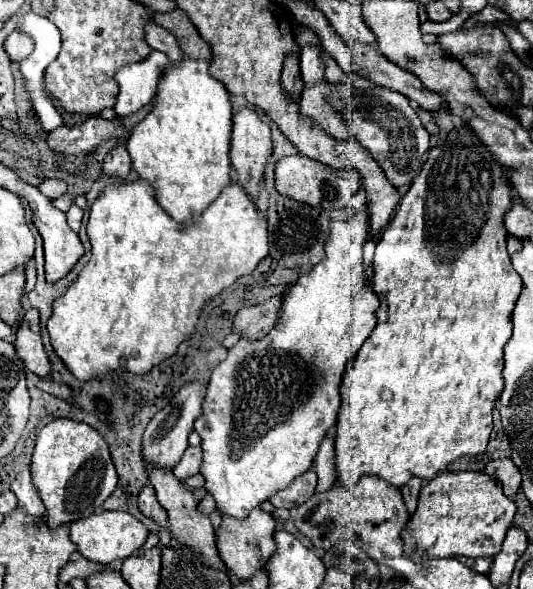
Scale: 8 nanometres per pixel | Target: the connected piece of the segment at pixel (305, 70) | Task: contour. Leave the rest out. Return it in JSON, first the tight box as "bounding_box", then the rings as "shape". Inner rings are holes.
{"bounding_box":[299,46,325,86],"shape":[[[303,46],[299,56],[301,80],[305,86],[315,86],[325,78],[325,64],[317,46]]]}

